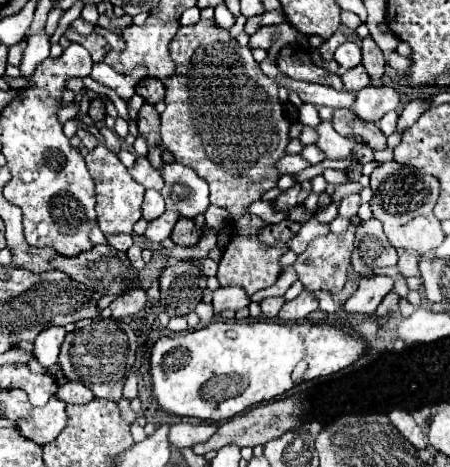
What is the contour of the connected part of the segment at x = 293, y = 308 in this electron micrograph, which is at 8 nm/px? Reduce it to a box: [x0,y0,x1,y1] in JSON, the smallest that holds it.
[279,290,317,322]

